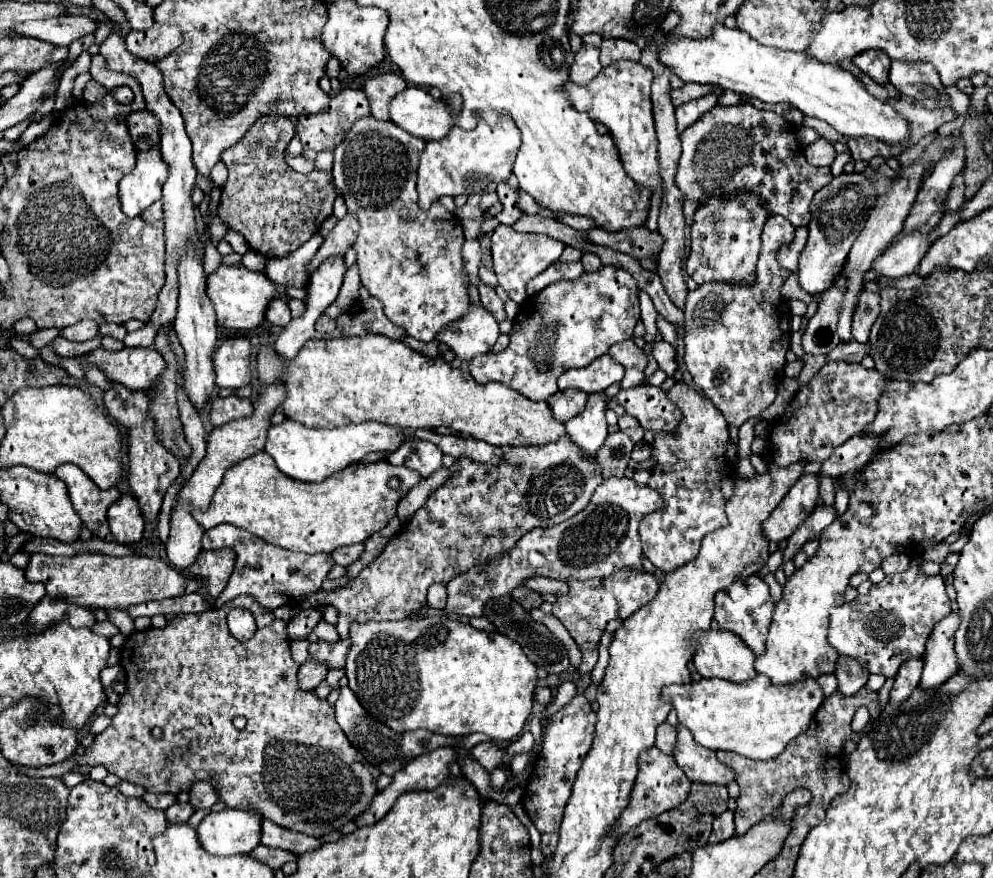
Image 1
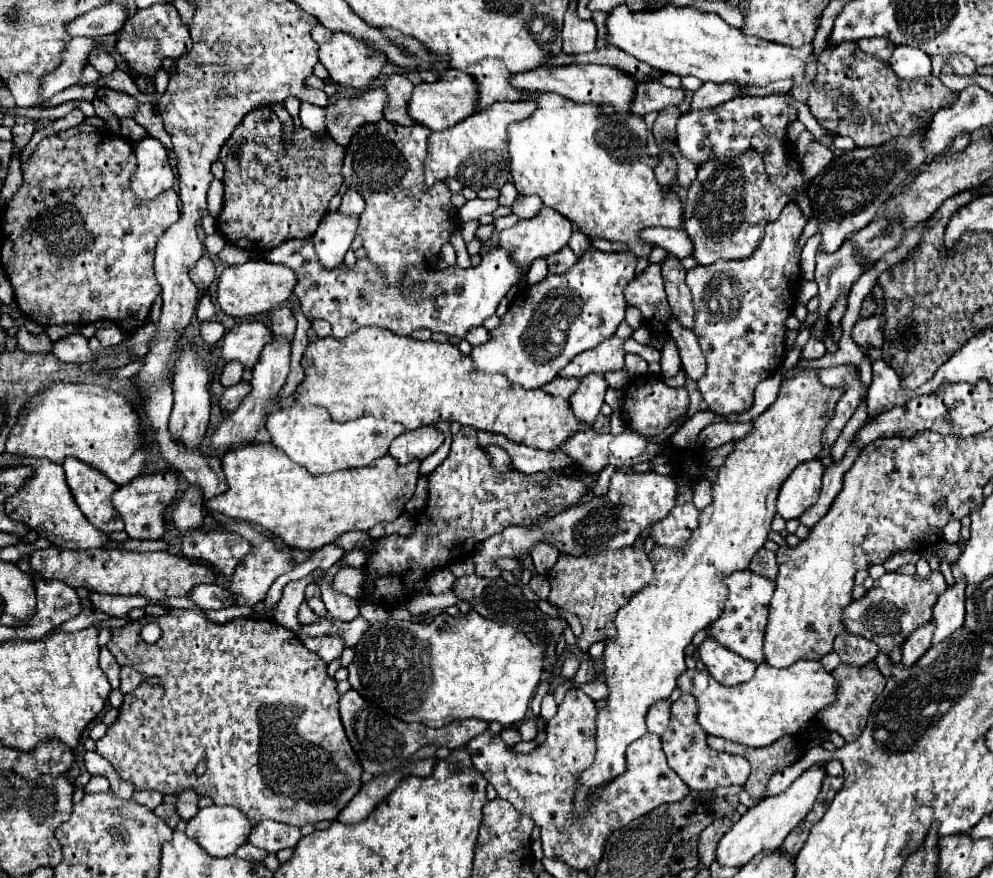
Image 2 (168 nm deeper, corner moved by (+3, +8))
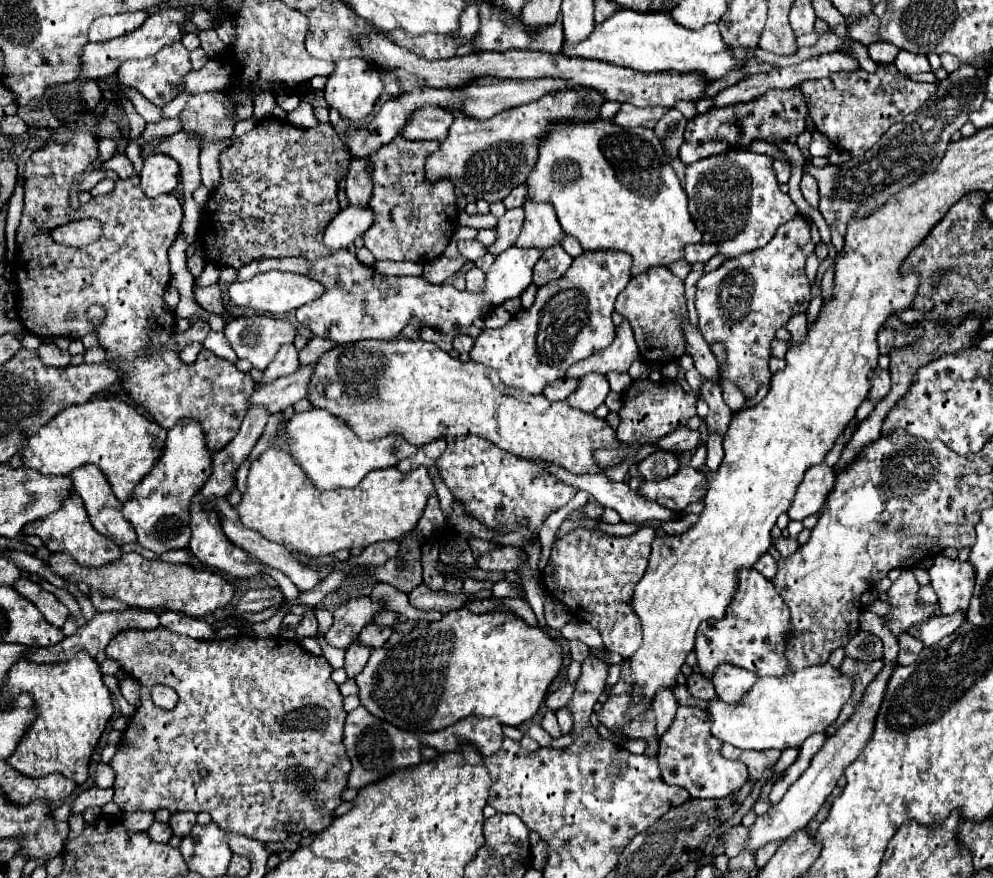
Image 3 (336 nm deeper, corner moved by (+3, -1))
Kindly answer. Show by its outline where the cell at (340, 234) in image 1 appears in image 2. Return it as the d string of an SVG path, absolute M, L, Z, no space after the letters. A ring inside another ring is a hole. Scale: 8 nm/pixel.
M347 190L347 192L343 194L341 206L339 206L339 214L345 214L345 216L359 216L363 210L365 210L363 198L361 198L355 190Z

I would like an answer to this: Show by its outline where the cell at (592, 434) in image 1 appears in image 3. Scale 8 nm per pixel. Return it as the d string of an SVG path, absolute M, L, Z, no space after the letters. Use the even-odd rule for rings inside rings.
M591 373L579 379L579 387L571 397L567 397L567 403L585 413L593 413L605 401L607 395L609 395L607 377L599 373Z

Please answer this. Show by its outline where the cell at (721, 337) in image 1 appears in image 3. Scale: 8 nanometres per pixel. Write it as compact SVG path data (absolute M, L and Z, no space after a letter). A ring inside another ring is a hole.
M797 215L795 219L781 225L775 237L759 251L751 251L747 255L739 255L735 259L727 259L715 271L703 275L697 283L697 299L695 307L699 311L699 329L707 343L723 341L727 349L727 367L721 371L721 377L727 377L737 383L747 399L755 397L761 385L769 383L769 359L771 359L771 339L775 331L783 327L793 315L805 313L811 301L809 279L805 275L805 259L815 251L815 243L811 241L809 223Z

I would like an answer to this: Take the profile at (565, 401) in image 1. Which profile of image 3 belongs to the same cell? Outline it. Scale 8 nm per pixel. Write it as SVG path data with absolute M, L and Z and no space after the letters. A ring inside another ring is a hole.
M563 377L563 379L557 379L555 383L549 383L545 389L543 389L543 395L549 399L549 401L565 401L575 389L577 389L577 379L571 379L571 377Z

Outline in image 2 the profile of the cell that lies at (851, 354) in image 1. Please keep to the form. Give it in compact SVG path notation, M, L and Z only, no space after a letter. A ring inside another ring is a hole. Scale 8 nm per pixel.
M871 316L865 320L859 320L851 332L851 338L857 346L865 348L865 346L873 346L873 348L881 348L883 346L883 334L881 334L881 326L883 326L883 318L881 316Z

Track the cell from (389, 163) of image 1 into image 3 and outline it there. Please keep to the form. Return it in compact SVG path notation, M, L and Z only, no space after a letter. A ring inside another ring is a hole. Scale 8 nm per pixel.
M397 135L389 145L381 147L377 153L371 155L369 173L373 179L373 197L369 205L375 211L375 221L371 229L365 231L365 247L381 261L415 261L415 263L429 263L445 251L449 245L453 231L459 227L457 219L457 201L455 201L455 185L447 183L447 179L441 179L439 183L431 183L425 177L425 159L427 155L435 153L439 147L437 141L409 141L401 135Z

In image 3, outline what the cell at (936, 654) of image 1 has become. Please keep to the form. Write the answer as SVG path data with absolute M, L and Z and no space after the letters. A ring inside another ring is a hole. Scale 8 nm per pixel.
M939 555L935 557L935 565L931 567L929 575L931 587L939 597L941 613L955 613L957 609L967 611L975 587L975 569L969 561L961 563Z

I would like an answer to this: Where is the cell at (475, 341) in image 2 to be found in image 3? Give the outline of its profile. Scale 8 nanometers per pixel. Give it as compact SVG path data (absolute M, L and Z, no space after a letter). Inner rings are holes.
M459 335L453 341L453 347L459 353L469 353L473 347L475 339L468 335Z

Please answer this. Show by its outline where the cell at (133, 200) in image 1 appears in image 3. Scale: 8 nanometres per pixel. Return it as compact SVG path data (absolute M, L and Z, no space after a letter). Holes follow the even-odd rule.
M155 153L145 159L145 167L141 171L141 189L147 197L171 193L179 183L179 173L181 167L175 159L163 153Z

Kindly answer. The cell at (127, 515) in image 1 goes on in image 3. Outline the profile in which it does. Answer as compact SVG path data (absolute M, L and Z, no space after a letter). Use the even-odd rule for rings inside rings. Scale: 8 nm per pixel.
M185 419L167 435L165 453L151 469L151 473L135 487L133 497L123 503L123 515L137 531L137 543L153 553L169 549L185 549L191 537L189 507L195 493L207 483L211 475L211 455L205 445L205 435L195 419Z

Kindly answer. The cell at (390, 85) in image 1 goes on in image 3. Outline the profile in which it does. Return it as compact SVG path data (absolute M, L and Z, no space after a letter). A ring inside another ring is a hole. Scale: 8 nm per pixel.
M423 107L409 119L401 135L411 141L443 141L453 119L455 115L439 107Z

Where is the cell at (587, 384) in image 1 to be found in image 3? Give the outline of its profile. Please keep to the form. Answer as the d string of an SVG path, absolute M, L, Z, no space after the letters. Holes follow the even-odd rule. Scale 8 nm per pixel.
M623 321L619 327L615 327L615 339L611 347L607 347L607 351L599 351L599 355L593 355L591 359L583 359L583 363L575 363L575 367L567 371L567 377L579 379L593 371L603 373L603 375L611 371L625 373L637 357L639 357L639 351L637 351L631 325Z

